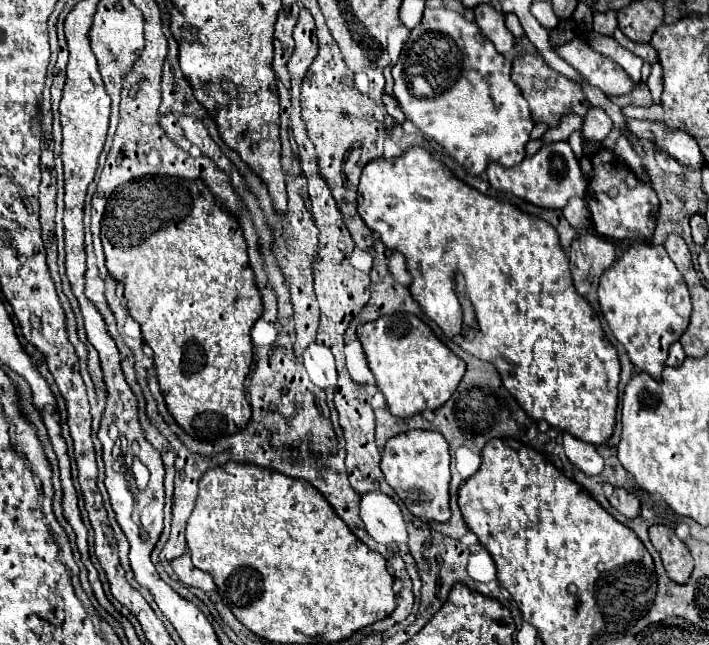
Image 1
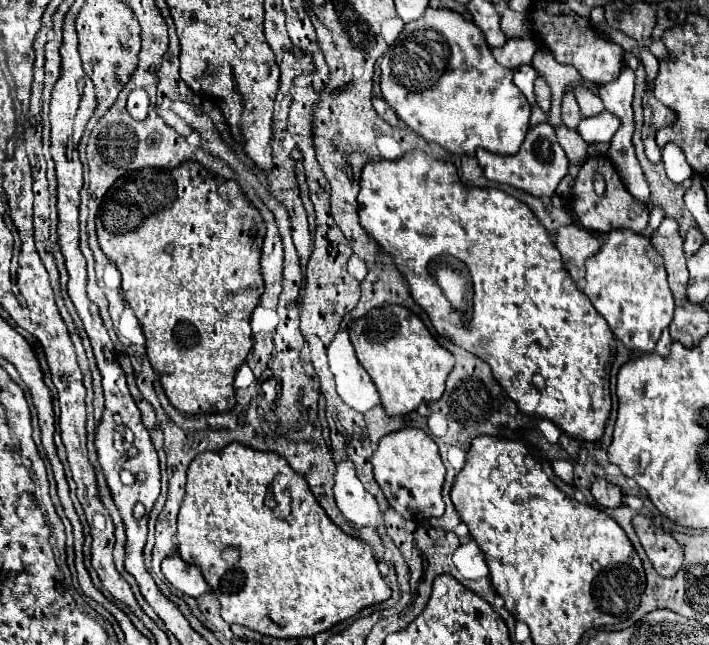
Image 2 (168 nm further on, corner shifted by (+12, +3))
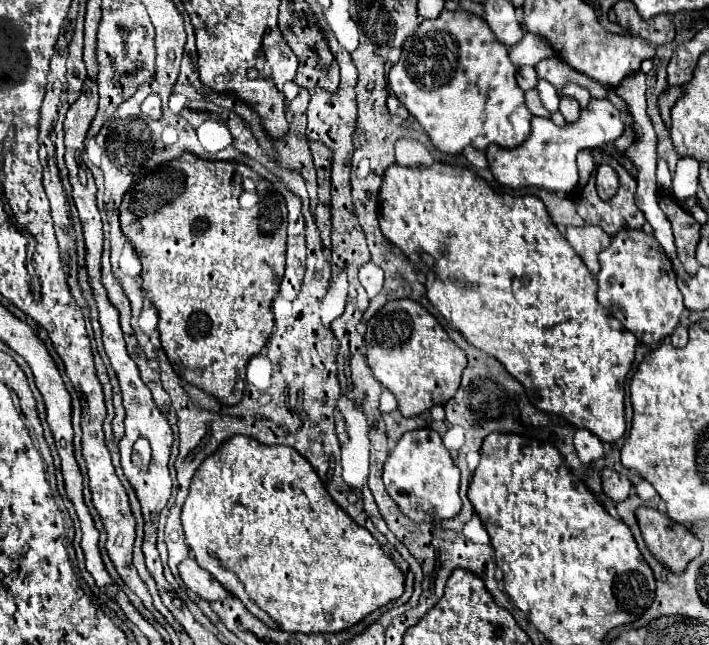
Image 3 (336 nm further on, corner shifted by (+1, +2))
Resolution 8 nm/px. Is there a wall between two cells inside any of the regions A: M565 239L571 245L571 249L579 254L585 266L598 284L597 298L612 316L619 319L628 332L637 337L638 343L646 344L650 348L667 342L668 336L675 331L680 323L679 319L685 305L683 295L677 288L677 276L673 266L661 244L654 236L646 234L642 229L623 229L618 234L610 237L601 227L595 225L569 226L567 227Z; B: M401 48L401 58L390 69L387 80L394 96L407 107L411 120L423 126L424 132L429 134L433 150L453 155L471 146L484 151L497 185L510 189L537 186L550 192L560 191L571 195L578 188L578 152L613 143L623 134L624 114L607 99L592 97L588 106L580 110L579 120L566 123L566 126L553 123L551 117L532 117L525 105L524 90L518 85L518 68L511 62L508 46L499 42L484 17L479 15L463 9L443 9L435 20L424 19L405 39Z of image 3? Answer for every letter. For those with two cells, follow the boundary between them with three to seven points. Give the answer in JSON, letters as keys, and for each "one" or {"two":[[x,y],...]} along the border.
{"A":{"two":[[611,237],[609,245],[597,256],[599,269],[596,276]]},"B":{"two":[[532,117],[529,123],[530,131],[515,147],[491,143],[484,151]]}}

